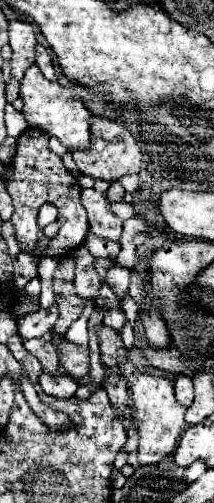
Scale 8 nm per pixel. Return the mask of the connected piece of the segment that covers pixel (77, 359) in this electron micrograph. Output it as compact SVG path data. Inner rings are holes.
M63 339L61 349L59 349L59 359L65 369L63 373L67 373L71 377L83 379L89 373L89 349L85 349L85 347L73 345L67 339Z

